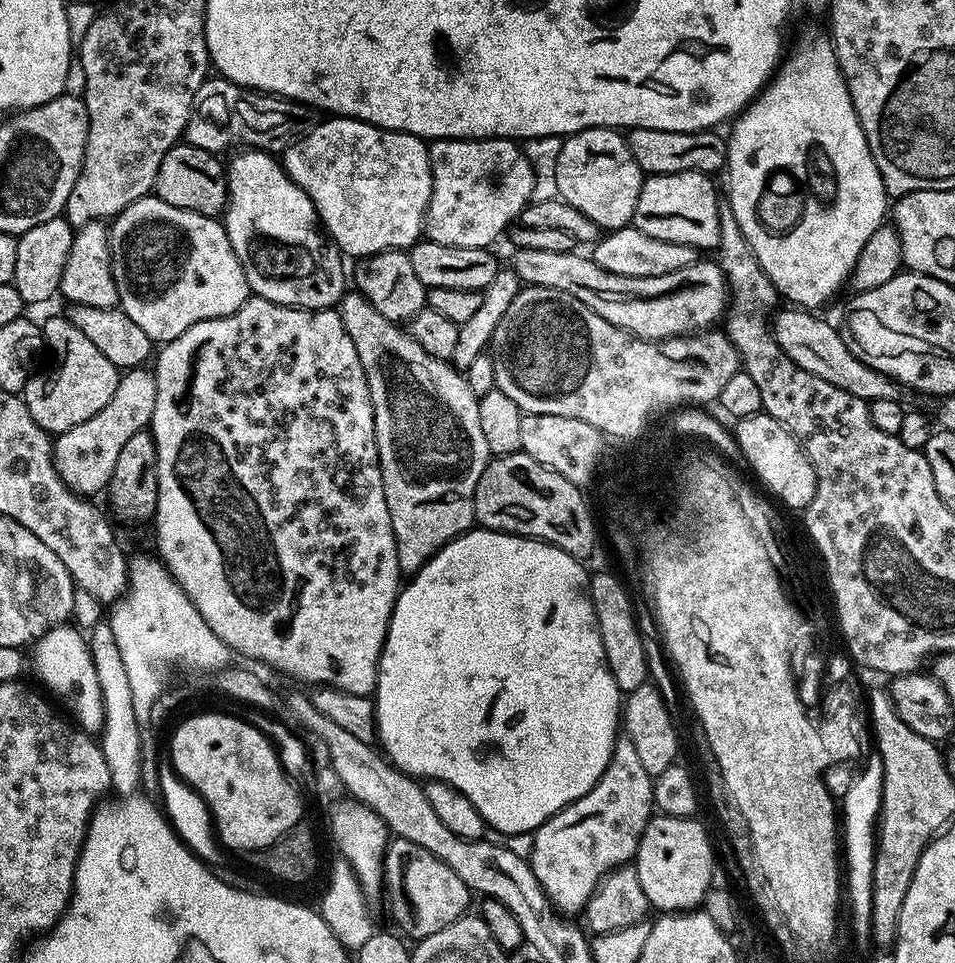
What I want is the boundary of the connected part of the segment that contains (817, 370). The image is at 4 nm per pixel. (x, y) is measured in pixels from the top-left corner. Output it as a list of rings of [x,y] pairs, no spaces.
[[[788,306],[785,309],[785,312],[777,314],[776,320],[774,316],[770,327],[778,346],[786,354],[786,358],[790,358],[790,362],[802,366],[802,370],[818,378],[826,378],[830,386],[838,386],[838,390],[846,390],[846,394],[854,394],[854,398],[869,402],[882,398],[901,399],[901,385],[886,374],[866,366],[866,362],[862,362],[852,353],[849,341],[844,341],[826,321],[819,320],[816,317],[819,315],[799,306]]]

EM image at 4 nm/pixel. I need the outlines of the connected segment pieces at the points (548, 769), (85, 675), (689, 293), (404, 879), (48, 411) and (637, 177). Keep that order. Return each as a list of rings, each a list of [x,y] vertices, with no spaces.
[[[473,527],[439,548],[409,579],[412,581],[401,587],[384,639],[374,693],[378,744],[380,740],[383,755],[393,768],[407,776],[425,781],[438,780],[466,794],[466,798],[474,802],[478,814],[482,814],[485,825],[504,832],[505,837],[535,833],[550,817],[587,794],[612,760],[612,751],[622,728],[622,693],[614,682],[614,674],[608,669],[590,595],[590,576],[584,573],[580,564],[583,563],[577,557],[545,540]]]
[[[61,626],[51,628],[36,641],[30,652],[30,668],[36,671],[36,676],[73,712],[75,723],[81,732],[100,734],[104,726],[104,708],[102,687],[99,686],[98,671],[95,669],[94,658],[91,656],[89,641],[85,633],[76,626]]]
[[[531,246],[520,248],[512,256],[510,267],[517,278],[525,285],[546,286],[554,290],[566,290],[566,294],[574,294],[578,302],[590,306],[594,314],[598,314],[606,322],[610,322],[623,332],[630,332],[647,341],[668,340],[672,336],[683,336],[695,334],[711,329],[716,324],[715,320],[725,315],[726,305],[730,300],[730,293],[727,284],[724,283],[724,275],[719,263],[711,259],[697,259],[690,266],[682,270],[674,270],[670,274],[651,276],[650,278],[630,278],[610,274],[602,270],[592,260],[591,255],[579,256],[579,251],[559,252],[558,250],[540,250]]]
[[[399,838],[389,843],[388,853],[384,855],[384,879],[386,896],[388,892],[392,899],[388,908],[396,919],[395,927],[405,937],[412,936],[413,941],[438,934],[438,930],[450,926],[459,916],[469,911],[468,903],[474,900],[466,882],[462,882],[462,878],[458,878],[458,874],[454,874],[446,862],[434,858],[434,854],[422,846]]]
[[[60,314],[43,321],[42,340],[46,348],[48,344],[49,350],[52,351],[53,368],[49,372],[40,372],[37,376],[36,373],[29,375],[24,384],[22,399],[26,410],[30,410],[30,418],[34,418],[34,422],[38,422],[42,430],[59,434],[73,430],[74,426],[79,426],[98,414],[114,396],[122,372],[114,366],[114,362],[110,362],[110,358],[106,358],[106,354],[102,354],[102,350],[98,350],[98,346],[94,346],[94,342],[90,342],[90,338],[86,338],[86,334],[82,334],[82,330],[78,330],[78,326],[68,321],[67,315]]]
[[[587,128],[567,137],[560,145],[554,166],[555,195],[586,214],[600,230],[631,225],[645,179],[638,162],[634,162],[634,154],[630,154],[627,139],[615,128]]]

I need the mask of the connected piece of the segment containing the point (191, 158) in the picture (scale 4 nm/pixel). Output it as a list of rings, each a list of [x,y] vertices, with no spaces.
[[[177,142],[167,154],[162,158],[156,174],[156,187],[154,195],[162,202],[170,202],[170,206],[178,206],[182,210],[197,212],[203,216],[213,218],[219,217],[223,213],[228,202],[228,177],[223,163],[219,164],[217,157],[213,153],[196,148],[187,142]]]

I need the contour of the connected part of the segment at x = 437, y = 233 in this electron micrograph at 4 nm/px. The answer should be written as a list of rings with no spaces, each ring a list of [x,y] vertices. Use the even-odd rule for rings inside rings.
[[[433,140],[428,144],[428,161],[432,171],[432,193],[428,199],[428,209],[424,212],[423,235],[442,246],[466,246],[467,248],[488,248],[504,232],[504,226],[515,221],[520,211],[533,199],[532,187],[537,187],[536,171],[528,161],[527,151],[515,140]]]

